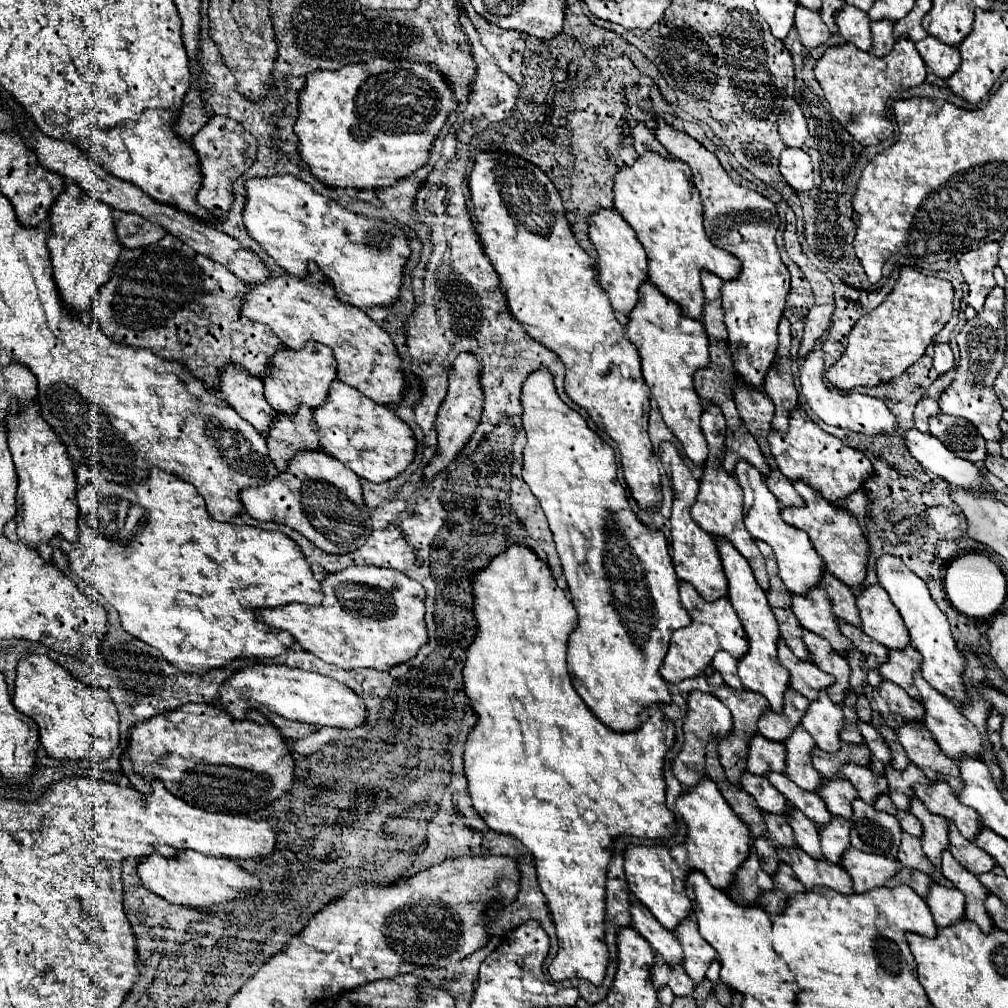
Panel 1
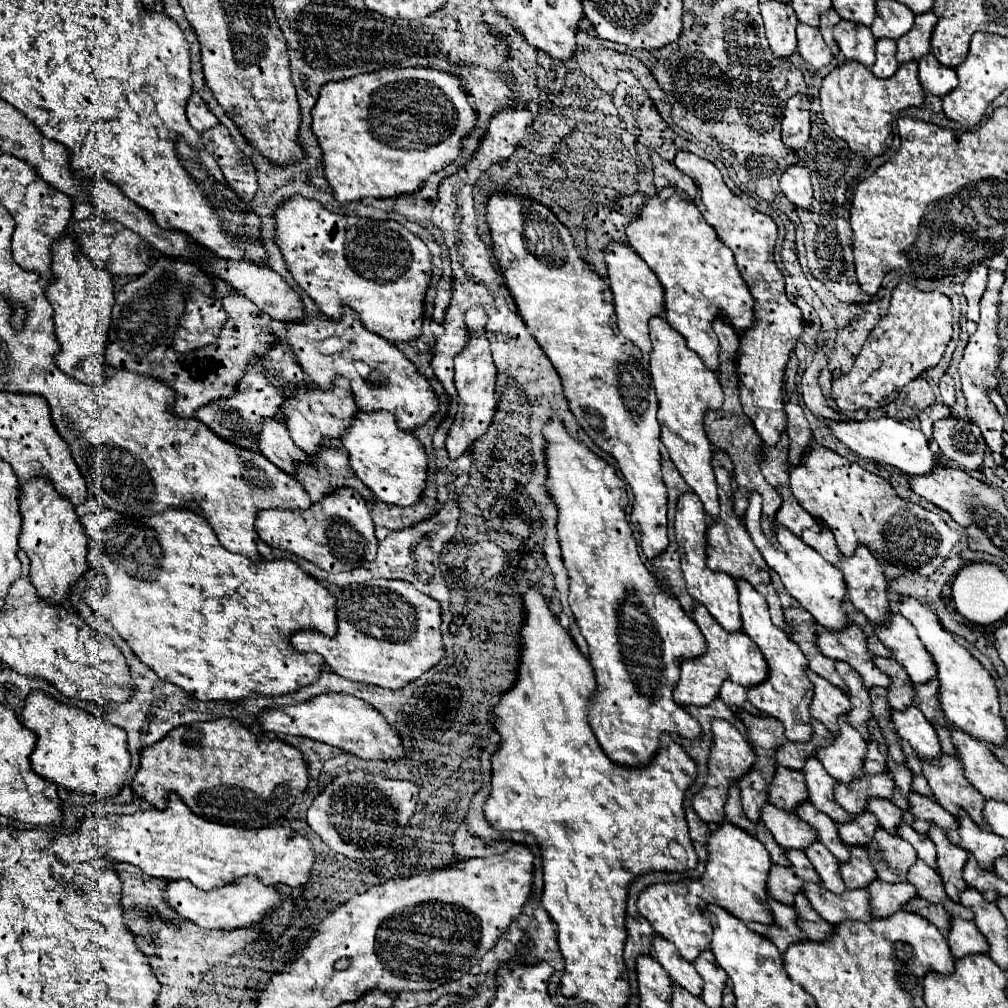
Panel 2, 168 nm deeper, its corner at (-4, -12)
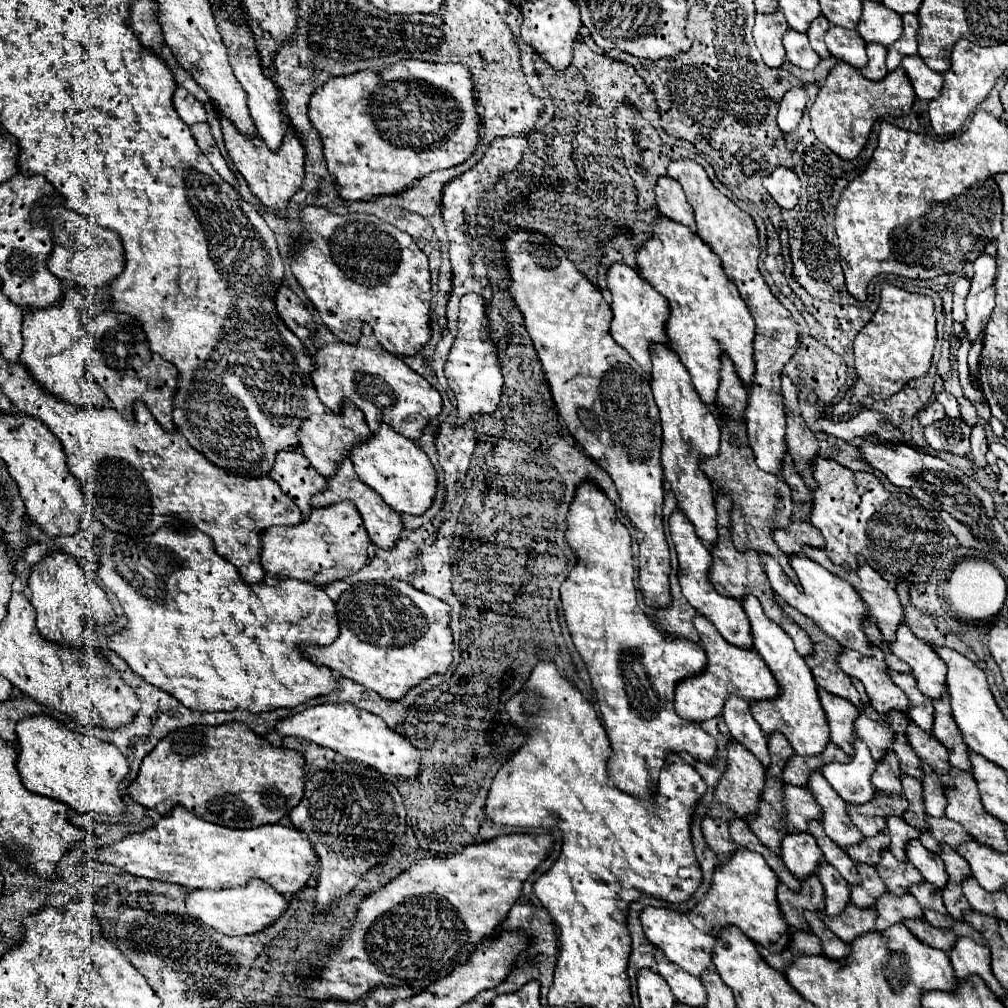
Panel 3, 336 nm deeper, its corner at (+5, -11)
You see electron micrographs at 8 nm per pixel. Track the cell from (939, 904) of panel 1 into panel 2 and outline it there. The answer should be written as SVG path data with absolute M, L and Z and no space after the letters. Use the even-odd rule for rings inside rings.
M952 917L950 921L950 935L948 935L948 945L950 951L956 959L962 959L966 955L976 955L976 953L988 953L986 939L978 931L978 927L972 921L964 921L960 917Z

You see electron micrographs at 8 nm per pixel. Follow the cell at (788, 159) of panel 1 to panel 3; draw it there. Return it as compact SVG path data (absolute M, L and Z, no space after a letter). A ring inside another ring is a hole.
M779 166L777 170L773 170L765 180L763 186L767 188L767 192L773 196L773 200L785 208L785 210L793 210L797 206L799 200L799 192L801 192L801 182L797 178L797 174L785 166Z

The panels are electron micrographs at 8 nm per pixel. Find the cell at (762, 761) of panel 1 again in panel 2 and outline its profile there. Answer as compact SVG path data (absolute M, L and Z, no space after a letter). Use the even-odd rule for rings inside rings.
M778 767L776 777L770 785L768 797L770 797L770 803L776 805L778 809L794 813L796 805L808 799L806 797L806 781L804 781L802 773L786 769L786 767Z

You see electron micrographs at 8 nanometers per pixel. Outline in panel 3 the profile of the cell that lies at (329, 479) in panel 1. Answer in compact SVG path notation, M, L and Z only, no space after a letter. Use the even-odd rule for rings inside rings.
M345 500L325 508L313 508L311 516L295 526L273 526L261 532L261 566L267 574L273 576L285 574L287 578L297 578L303 582L329 584L333 580L351 576L353 572L363 568L367 562L367 546L369 546L369 534L365 532L361 514L357 512L357 508L353 508L353 502Z

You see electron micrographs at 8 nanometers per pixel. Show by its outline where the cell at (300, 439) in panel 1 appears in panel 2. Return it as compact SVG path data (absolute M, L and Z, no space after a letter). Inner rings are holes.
M324 445L322 453L312 457L310 463L296 465L296 475L312 503L318 503L324 495L330 495L340 487L352 487L360 491L368 503L376 503L376 497L362 485L362 481L358 481L358 477L354 477L346 449L342 451L338 447Z

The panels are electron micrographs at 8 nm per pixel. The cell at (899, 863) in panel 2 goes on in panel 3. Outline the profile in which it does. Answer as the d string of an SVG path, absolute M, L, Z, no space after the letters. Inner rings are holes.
M889 850L881 852L881 860L877 862L875 870L885 882L887 892L893 892L895 896L905 894L909 890L909 884L917 884L923 880L923 876L917 872L917 868L913 868L913 864L897 860Z

